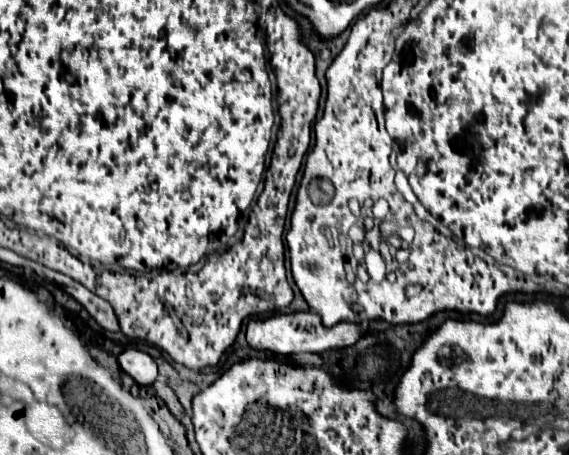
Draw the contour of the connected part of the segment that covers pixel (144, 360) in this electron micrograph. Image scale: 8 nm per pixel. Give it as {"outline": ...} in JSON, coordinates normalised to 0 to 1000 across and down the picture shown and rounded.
{"outline":[[[225,765],[207,782],[211,809],[228,822],[246,848],[267,848],[267,840],[278,826],[278,809],[267,782],[257,774],[246,774],[239,765]]]}

